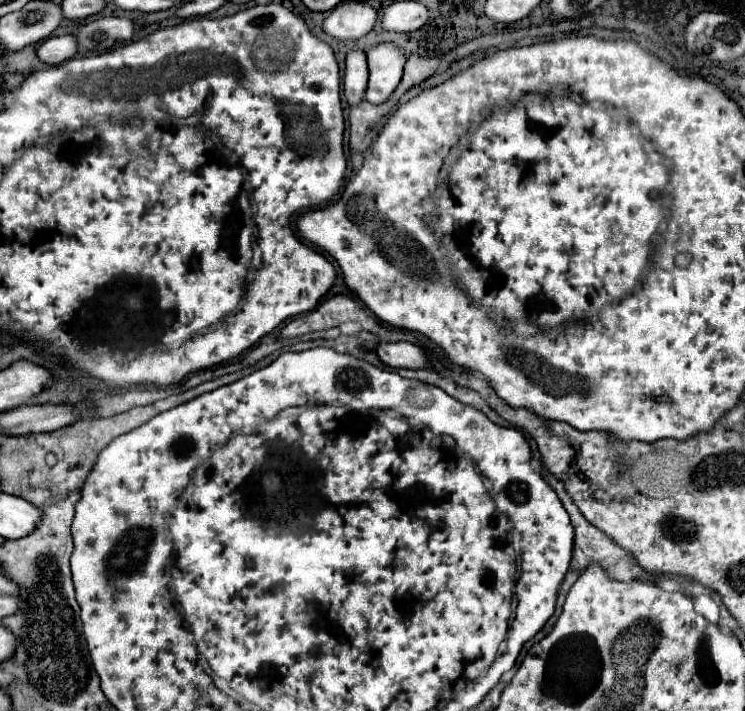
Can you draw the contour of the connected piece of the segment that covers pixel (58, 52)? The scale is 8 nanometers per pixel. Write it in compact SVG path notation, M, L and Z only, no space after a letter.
M52 36L38 46L36 54L44 64L62 64L76 56L76 44L74 36Z

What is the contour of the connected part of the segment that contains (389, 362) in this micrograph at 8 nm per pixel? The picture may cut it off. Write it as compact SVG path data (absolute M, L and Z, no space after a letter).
M394 342L386 346L378 346L378 356L386 366L392 368L428 368L428 358L422 348L410 342Z

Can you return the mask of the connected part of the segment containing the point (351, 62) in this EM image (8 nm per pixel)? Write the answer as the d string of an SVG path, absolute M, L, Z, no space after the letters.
M354 50L346 56L346 74L344 74L344 96L350 106L356 106L364 100L364 90L368 86L368 64L362 50Z

